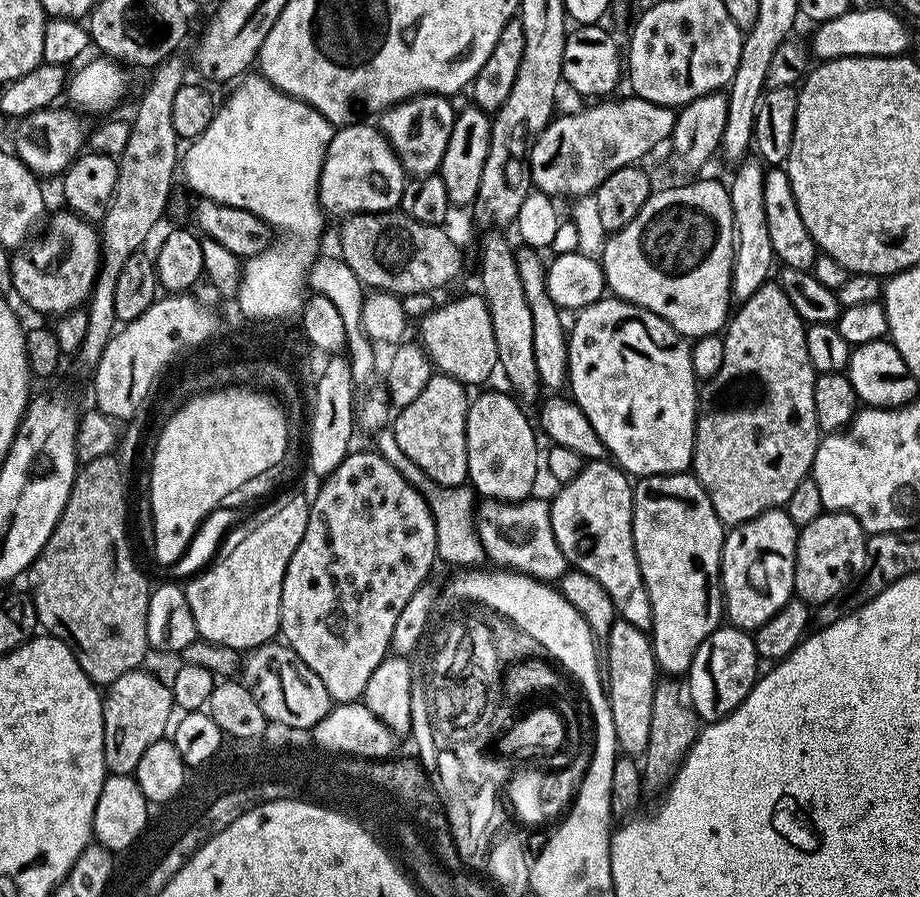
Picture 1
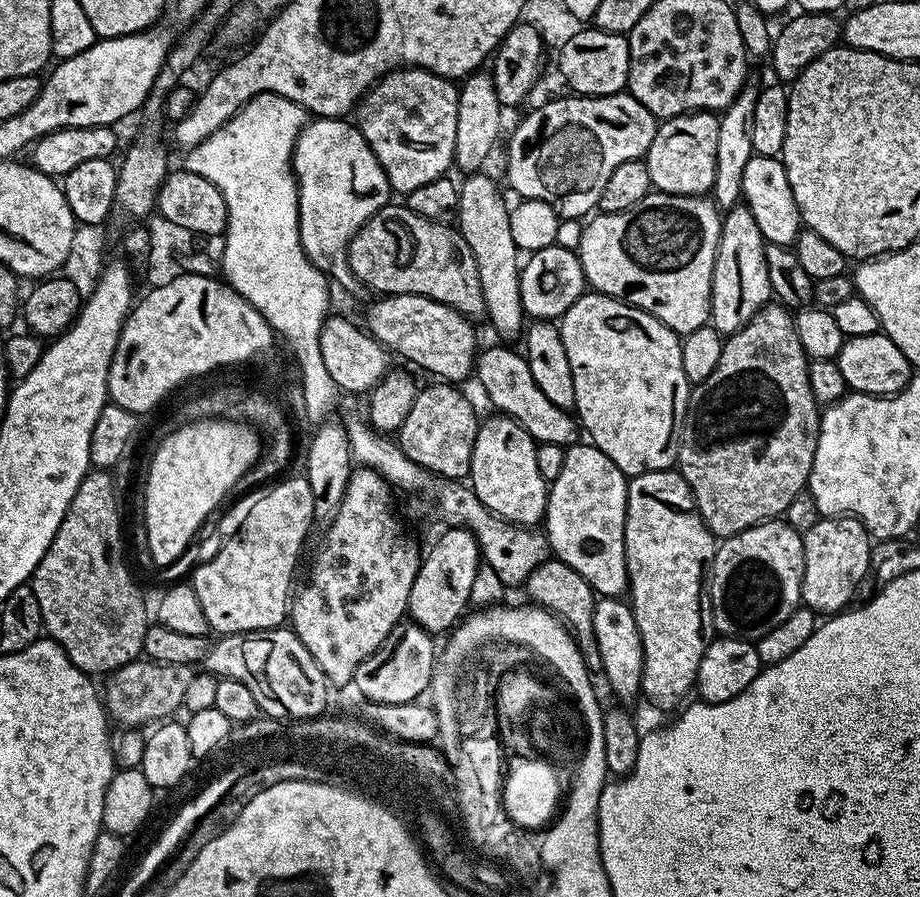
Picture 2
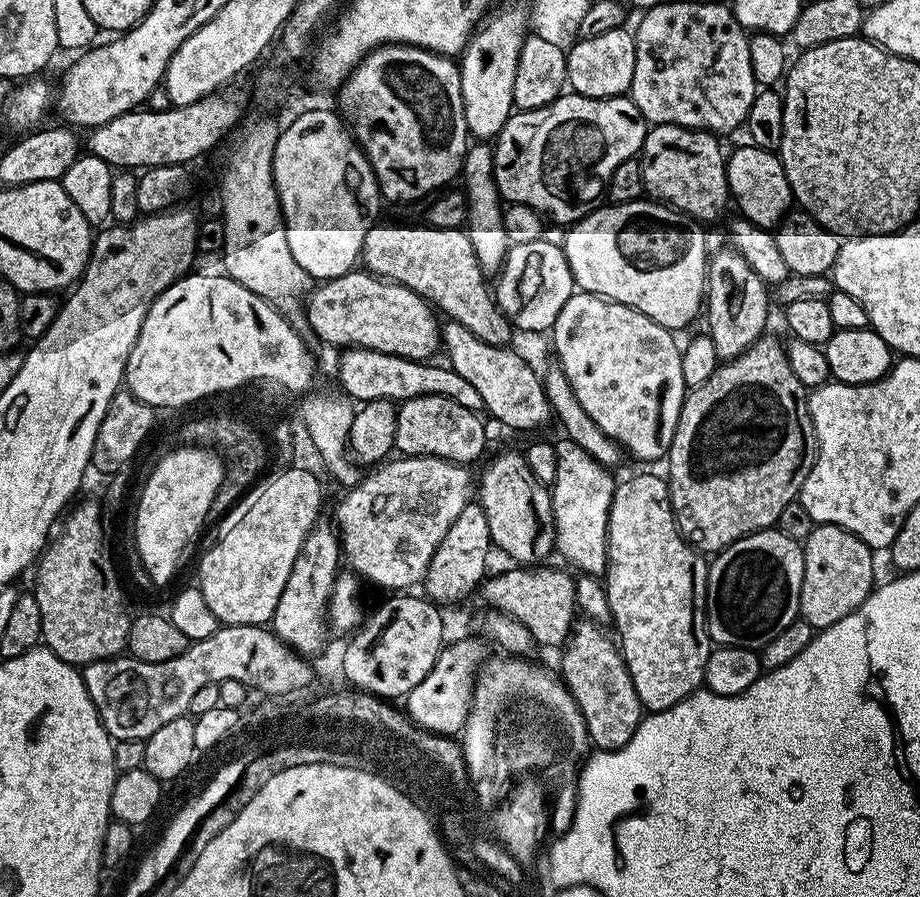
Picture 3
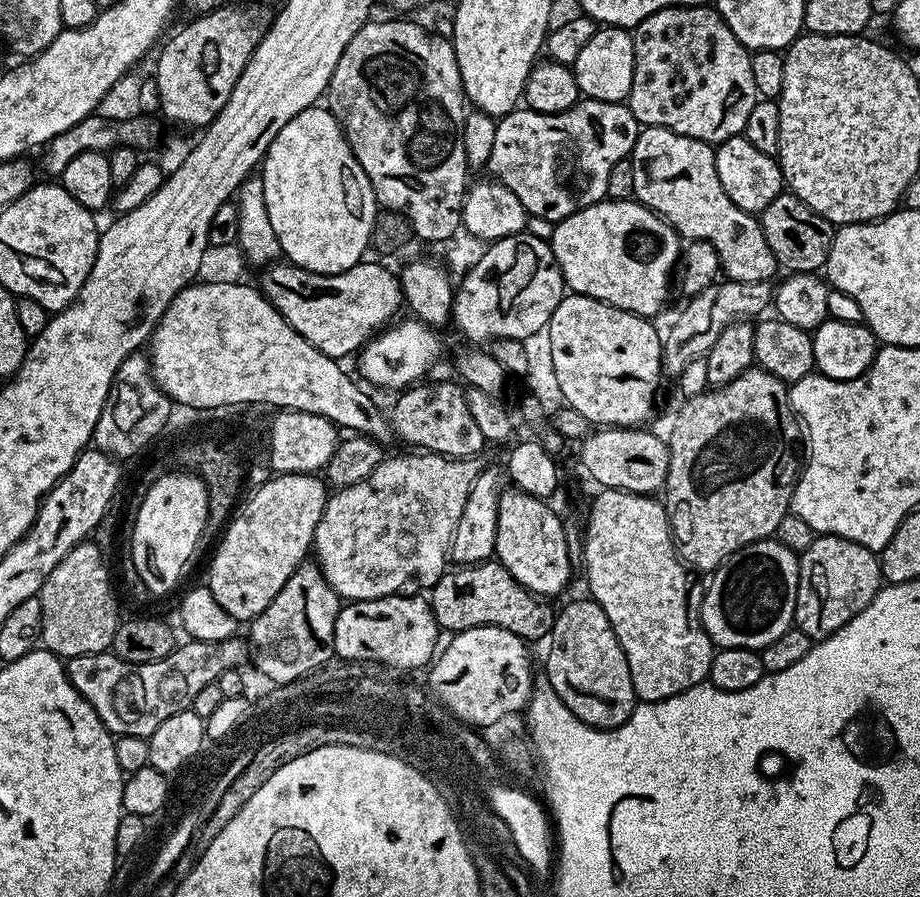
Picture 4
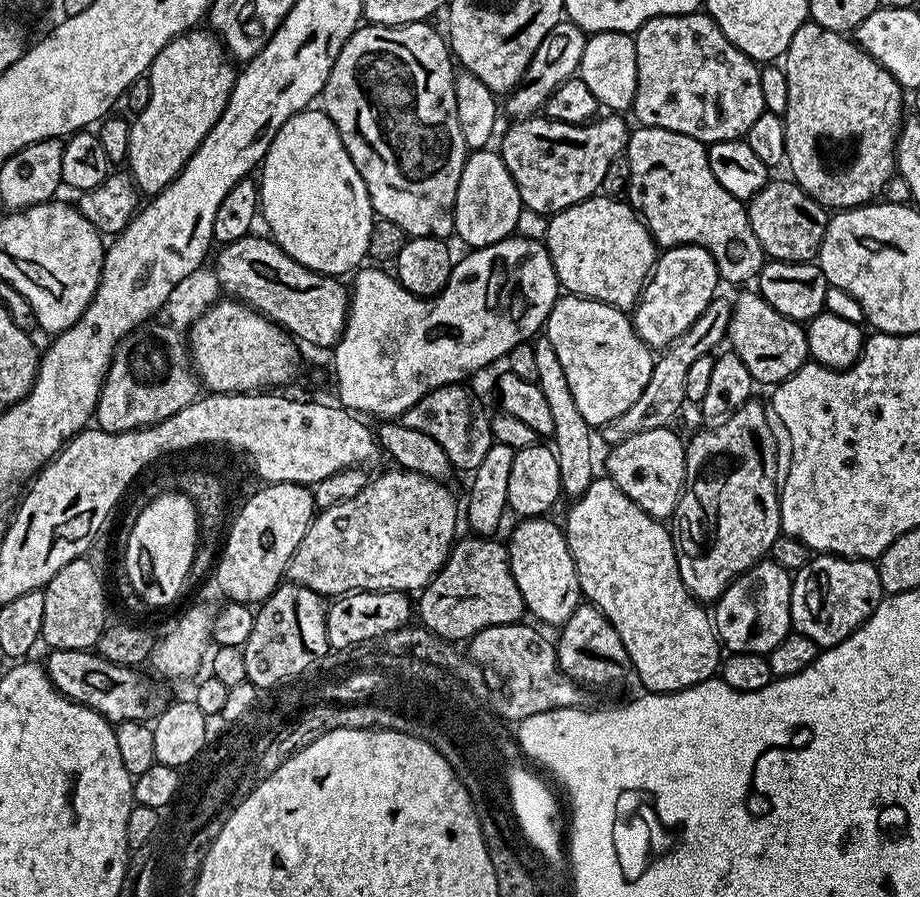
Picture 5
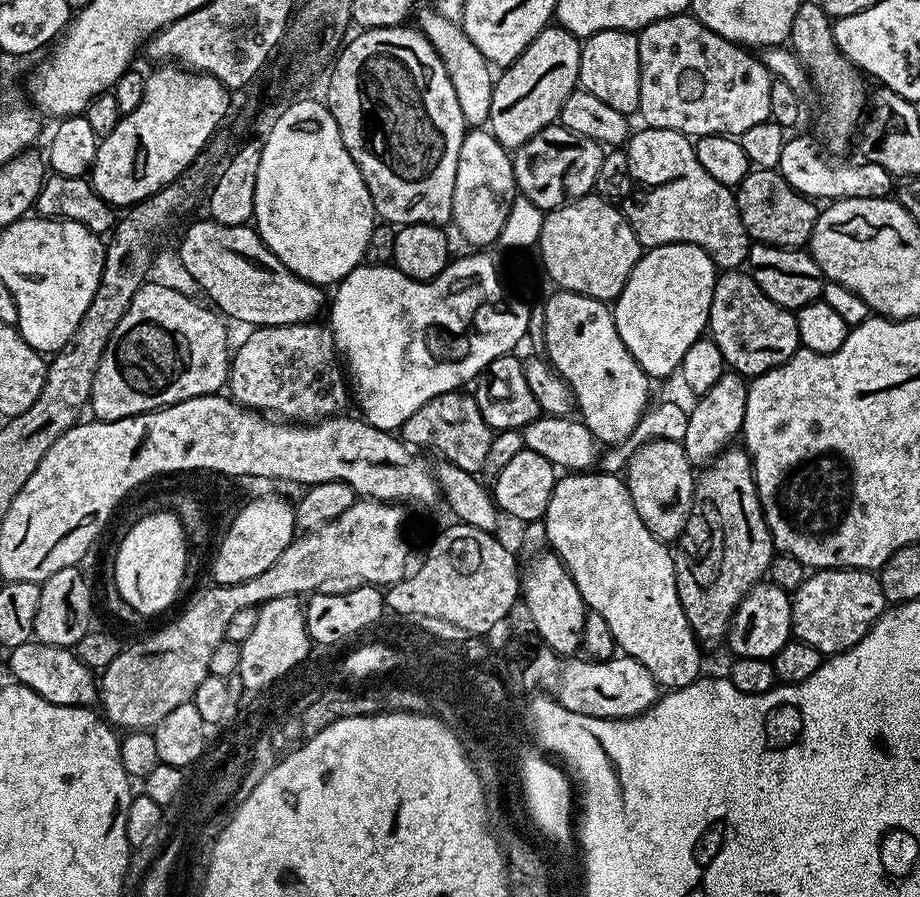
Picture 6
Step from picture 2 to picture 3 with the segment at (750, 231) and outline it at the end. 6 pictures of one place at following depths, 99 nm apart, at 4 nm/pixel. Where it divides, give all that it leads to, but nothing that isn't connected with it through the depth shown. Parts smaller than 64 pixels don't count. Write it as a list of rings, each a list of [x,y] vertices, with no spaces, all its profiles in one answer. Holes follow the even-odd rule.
[[[726,246],[721,252],[711,253],[706,281],[706,316],[708,312],[706,334],[714,342],[714,350],[720,355],[721,361],[733,360],[754,341],[765,335],[767,328],[764,327],[768,324],[768,308],[770,309],[769,289],[769,285],[765,284],[762,278],[758,278],[758,274],[754,274],[750,262],[746,262],[746,258],[742,258],[742,254],[738,254],[731,247]]]

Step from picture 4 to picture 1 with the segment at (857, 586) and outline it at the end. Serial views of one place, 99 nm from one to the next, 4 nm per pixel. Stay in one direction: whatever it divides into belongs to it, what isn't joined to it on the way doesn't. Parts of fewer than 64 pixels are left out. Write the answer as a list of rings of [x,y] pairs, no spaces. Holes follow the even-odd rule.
[[[848,512],[820,513],[814,522],[803,525],[796,537],[795,595],[809,606],[825,604],[859,576],[866,562],[864,527]]]

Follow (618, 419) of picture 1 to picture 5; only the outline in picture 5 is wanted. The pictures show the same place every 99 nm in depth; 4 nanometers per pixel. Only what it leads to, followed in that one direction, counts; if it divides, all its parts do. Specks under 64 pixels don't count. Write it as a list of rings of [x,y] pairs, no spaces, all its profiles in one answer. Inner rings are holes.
[[[564,294],[550,310],[546,335],[562,364],[574,403],[588,425],[603,426],[625,414],[646,389],[654,352],[642,342],[625,309]]]

